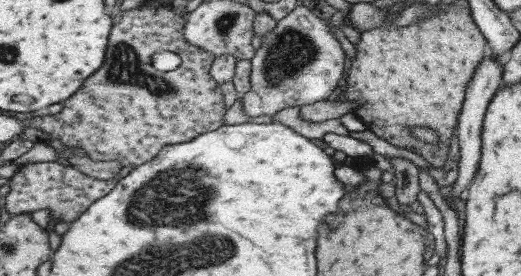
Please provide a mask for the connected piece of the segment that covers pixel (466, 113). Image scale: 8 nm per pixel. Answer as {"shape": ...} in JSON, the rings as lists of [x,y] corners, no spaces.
{"shape":[[[487,55],[476,68],[474,77],[468,85],[466,91],[466,99],[464,99],[464,107],[460,109],[460,123],[458,123],[458,130],[456,137],[458,137],[458,145],[460,149],[459,172],[458,178],[453,187],[453,196],[464,196],[468,185],[473,180],[474,173],[476,173],[476,165],[480,161],[480,133],[482,133],[482,119],[486,113],[488,103],[492,101],[498,87],[503,82],[503,60],[492,58],[492,55]]]}

